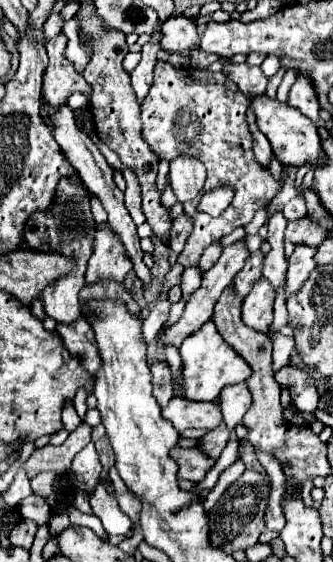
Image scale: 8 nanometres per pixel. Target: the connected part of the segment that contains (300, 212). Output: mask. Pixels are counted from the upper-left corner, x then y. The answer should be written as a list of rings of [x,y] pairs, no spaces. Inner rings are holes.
[[[295,196],[295,198],[283,208],[283,216],[285,216],[289,222],[295,222],[295,220],[305,218],[305,216],[307,216],[307,206],[305,206],[303,196]]]

